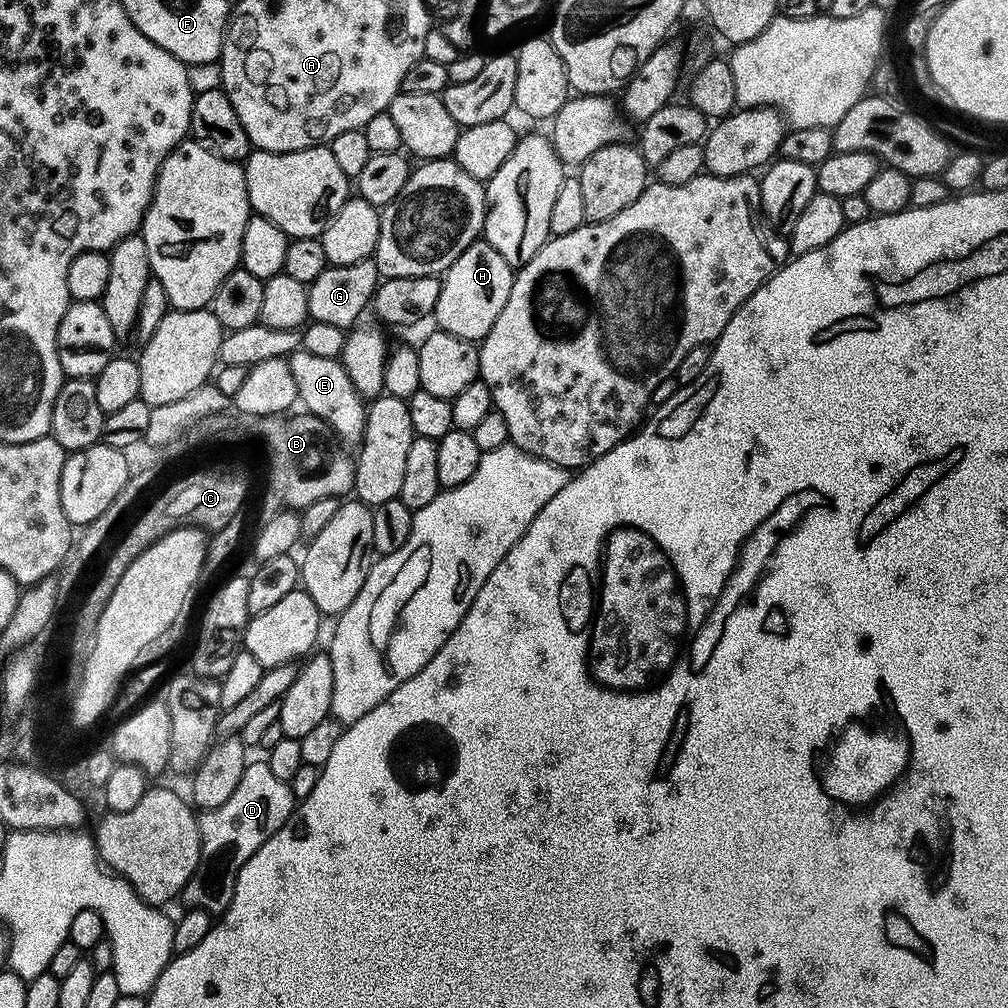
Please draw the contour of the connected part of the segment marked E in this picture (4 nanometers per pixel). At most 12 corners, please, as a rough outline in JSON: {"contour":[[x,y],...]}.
{"contour":[[338,358],[287,359],[298,400],[348,444],[367,407]]}

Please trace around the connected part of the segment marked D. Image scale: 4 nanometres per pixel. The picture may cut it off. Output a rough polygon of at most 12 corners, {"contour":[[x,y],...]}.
{"contour":[[249,771],[198,816],[183,907],[223,914],[238,870],[290,819],[291,787]]}

